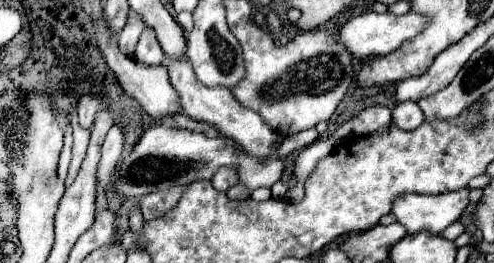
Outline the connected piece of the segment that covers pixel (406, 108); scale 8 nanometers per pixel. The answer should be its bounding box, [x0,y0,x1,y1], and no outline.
[393,102,424,130]

